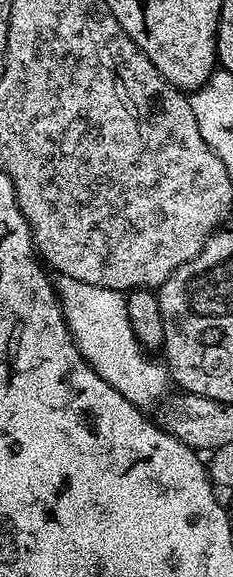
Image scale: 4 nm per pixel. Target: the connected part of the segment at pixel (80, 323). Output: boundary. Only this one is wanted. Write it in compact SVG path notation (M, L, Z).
M56 275L54 286L72 340L94 373L98 373L106 385L114 385L135 407L155 408L169 394L170 376L163 362L148 359L149 352L134 337L126 313L125 292L102 289L102 285L86 285L65 275Z

